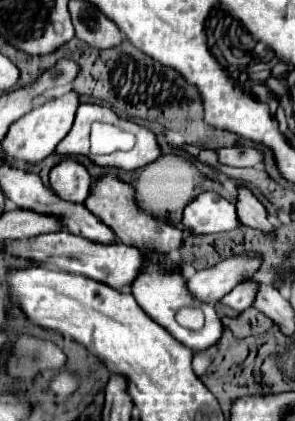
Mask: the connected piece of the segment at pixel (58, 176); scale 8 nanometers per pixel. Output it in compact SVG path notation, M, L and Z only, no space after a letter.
M64 160L50 172L50 188L60 200L72 202L72 204L84 204L90 196L90 174L88 170L74 162Z

